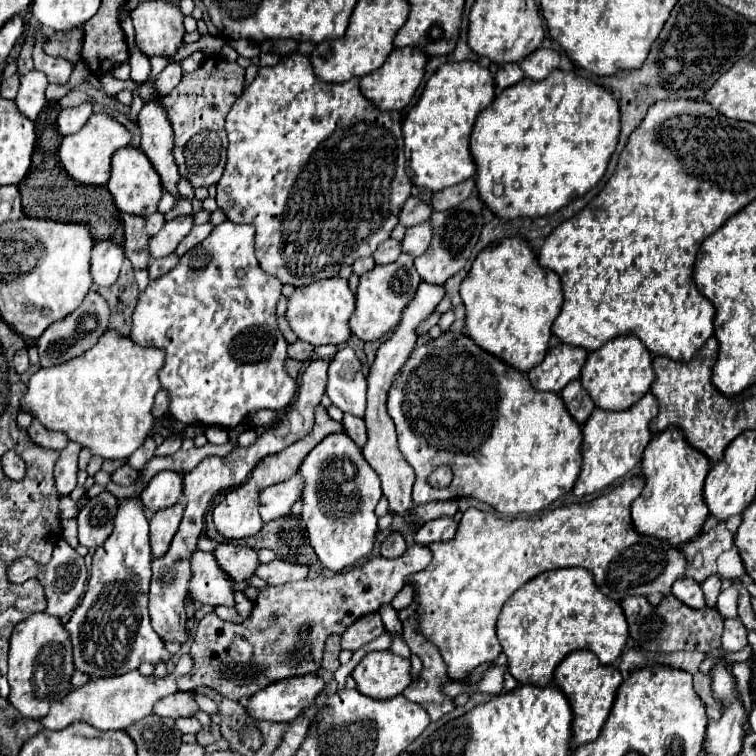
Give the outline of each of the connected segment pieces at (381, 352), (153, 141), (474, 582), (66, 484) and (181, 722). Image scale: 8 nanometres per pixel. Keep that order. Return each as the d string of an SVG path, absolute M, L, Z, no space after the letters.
M421 282L417 288L415 298L411 300L411 304L407 304L407 308L401 314L399 324L395 326L393 334L389 336L389 340L385 340L375 356L375 362L369 370L367 376L367 412L365 412L365 422L367 422L367 444L363 446L363 456L365 460L371 464L371 468L379 474L381 478L381 488L383 488L383 496L389 500L389 508L403 516L403 520L410 528L419 530L424 522L422 520L413 520L410 514L413 509L413 500L411 500L411 488L415 482L415 472L411 470L411 466L405 462L405 458L401 456L399 448L397 448L397 436L395 436L395 424L391 422L391 416L387 414L387 394L391 388L391 382L395 378L395 374L403 368L403 364L409 360L411 350L415 348L417 342L417 326L431 314L435 312L437 304L441 302L441 298L445 296L445 286L439 284L429 284L429 282Z
M155 94L149 102L143 104L137 122L141 126L141 150L147 154L153 168L161 176L163 188L179 194L175 190L179 170L173 160L173 128L159 94Z
M635 476L615 486L609 494L595 498L593 502L569 504L533 518L505 520L475 508L463 512L455 538L451 542L431 544L431 566L427 566L425 572L415 574L415 578L409 578L409 582L415 582L417 588L415 598L419 600L417 610L421 614L419 628L439 646L449 676L453 680L463 680L473 668L485 662L493 662L497 658L497 654L501 652L501 644L497 640L495 624L505 600L527 580L535 578L541 572L569 566L587 568L593 574L599 590L617 602L621 602L627 596L645 596L649 602L657 602L669 596L673 582L685 576L687 558L681 552L681 548L655 536L643 536L635 530L631 520L631 502L641 494L643 488L645 478Z
M69 441L69 444L61 450L61 456L55 464L55 486L59 494L71 494L71 490L77 484L77 456L81 452L81 446L77 442Z
M177 718L175 720L175 724L177 724L177 728L183 732L183 734L187 734L187 732L193 732L193 734L197 734L203 726L201 726L201 722L197 720L197 718Z

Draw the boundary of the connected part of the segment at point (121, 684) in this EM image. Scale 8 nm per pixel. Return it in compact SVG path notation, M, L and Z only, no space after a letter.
M131 670L123 676L111 678L91 678L85 686L73 690L63 702L55 702L51 706L51 714L41 720L47 730L63 730L69 724L81 720L99 730L125 730L127 726L147 718L153 714L153 706L165 698L167 694L175 694L177 688L177 674L171 672L163 678L157 676L141 676L137 670Z

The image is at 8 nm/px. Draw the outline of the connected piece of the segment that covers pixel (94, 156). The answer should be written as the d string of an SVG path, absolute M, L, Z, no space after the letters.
M99 112L89 118L89 122L87 122L87 126L83 126L83 130L63 138L63 142L59 146L59 158L61 158L61 164L67 170L67 174L71 178L75 178L77 182L105 186L109 180L109 174L111 174L111 156L119 148L129 146L129 142L131 142L131 132L115 118L107 116L105 112Z

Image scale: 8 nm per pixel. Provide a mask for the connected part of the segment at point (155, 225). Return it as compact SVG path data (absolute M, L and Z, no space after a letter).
M155 212L155 214L147 216L145 220L147 220L147 234L149 236L155 236L163 228L163 224L165 224L165 216L161 212Z

